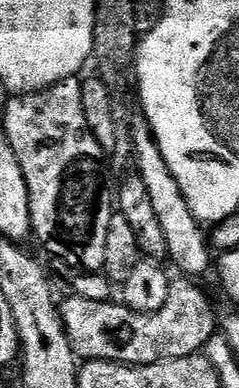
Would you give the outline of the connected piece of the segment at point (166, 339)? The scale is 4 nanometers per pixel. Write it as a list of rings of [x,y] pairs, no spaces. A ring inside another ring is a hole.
[[[185,280],[189,282],[177,282],[174,281],[169,287],[169,295],[167,296],[167,304],[163,304],[163,308],[159,308],[159,312],[151,312],[150,314],[144,314],[143,312],[135,312],[131,308],[127,308],[120,301],[110,300],[108,302],[96,302],[95,300],[83,300],[82,298],[74,298],[72,296],[66,297],[60,303],[59,309],[61,311],[61,319],[65,325],[65,331],[69,337],[69,343],[73,346],[73,351],[76,352],[78,359],[85,362],[94,362],[95,360],[107,360],[108,362],[114,362],[115,364],[127,364],[128,366],[146,366],[147,364],[159,364],[160,362],[170,362],[171,360],[179,360],[183,356],[191,356],[192,354],[202,353],[206,348],[205,345],[213,338],[213,333],[218,333],[219,330],[219,318],[217,322],[217,314],[213,311],[213,306],[209,303],[209,298],[196,286],[196,281]]]

